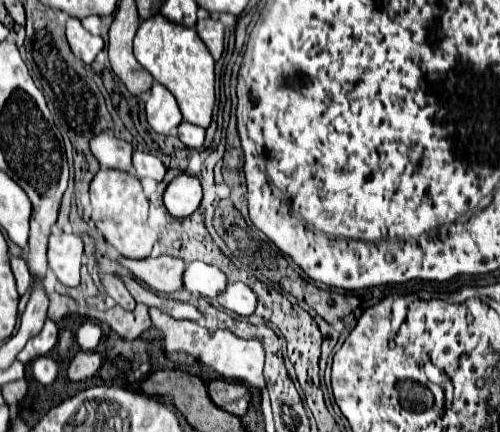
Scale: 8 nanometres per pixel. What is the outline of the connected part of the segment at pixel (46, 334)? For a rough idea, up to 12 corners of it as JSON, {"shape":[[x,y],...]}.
{"shape":[[48,319],[16,359],[32,363],[58,341],[58,327]]}

